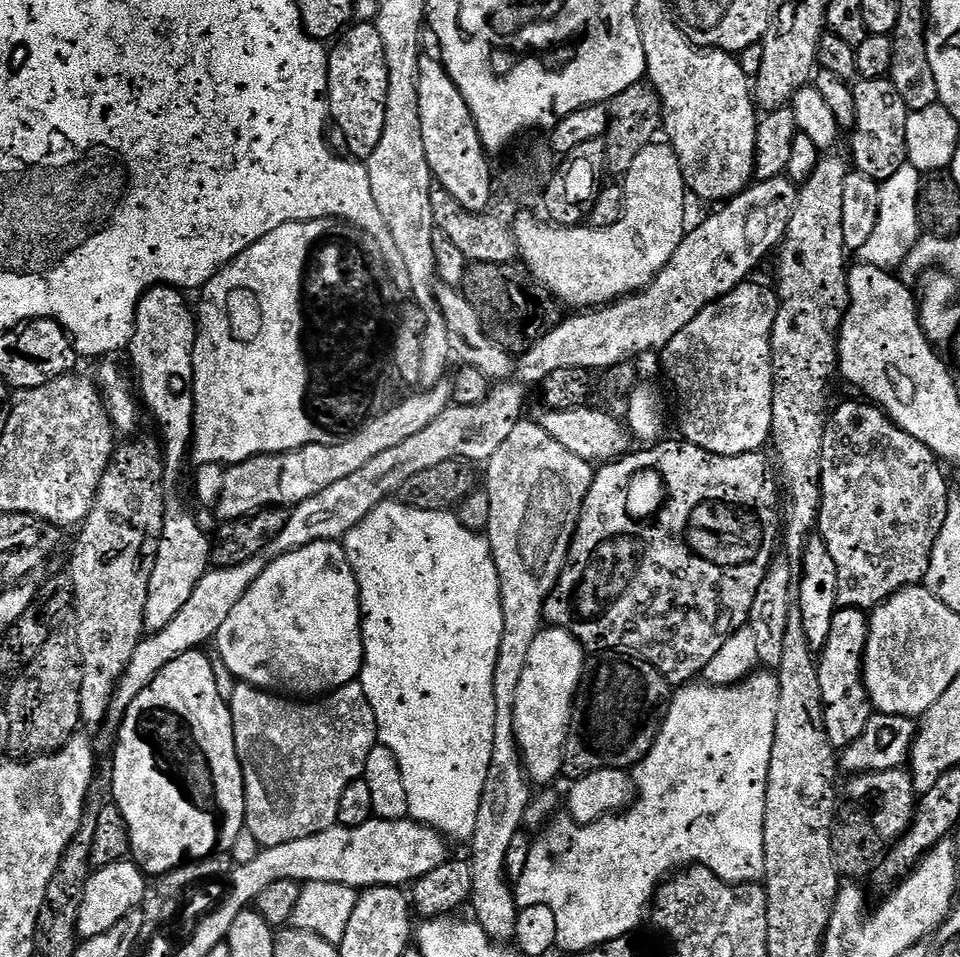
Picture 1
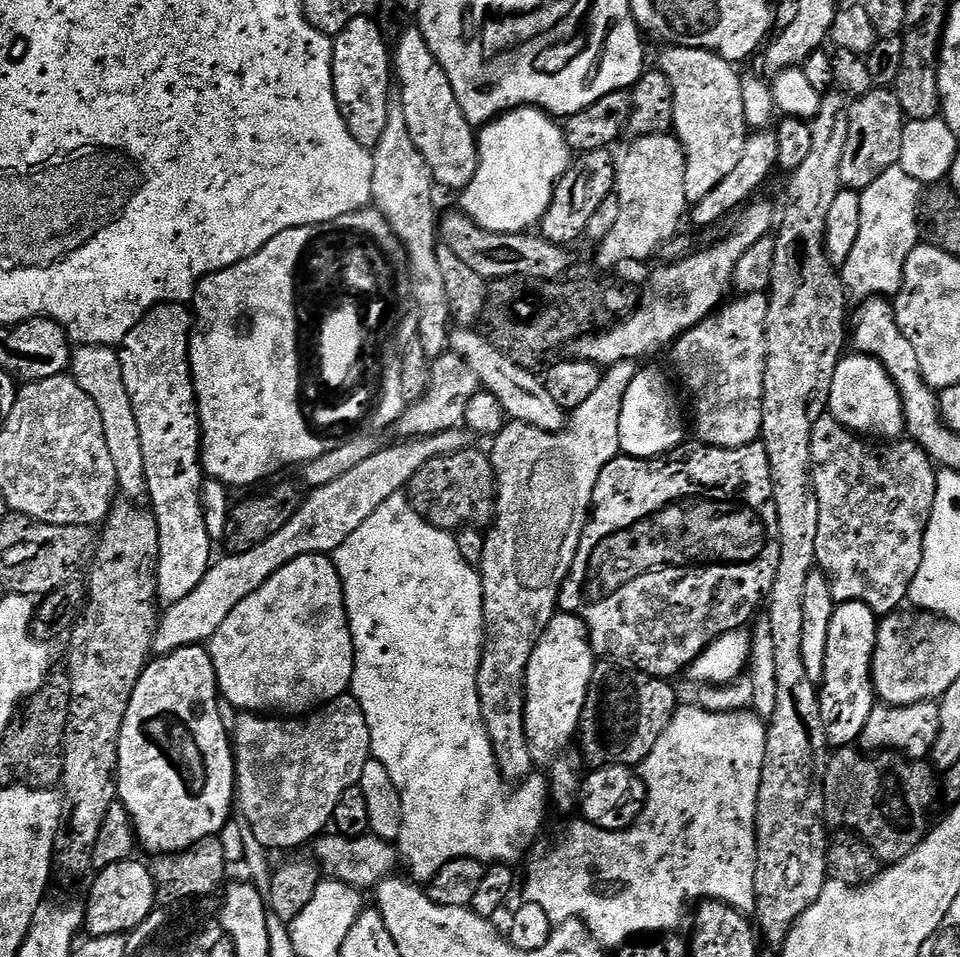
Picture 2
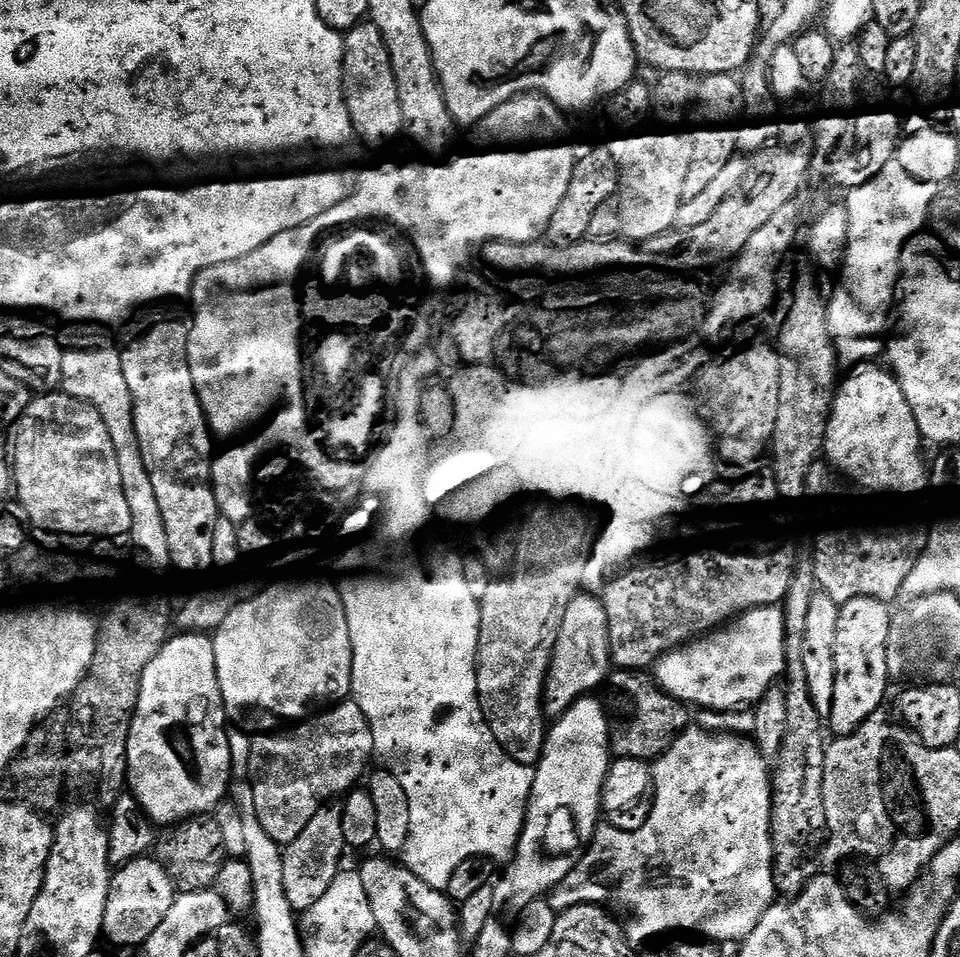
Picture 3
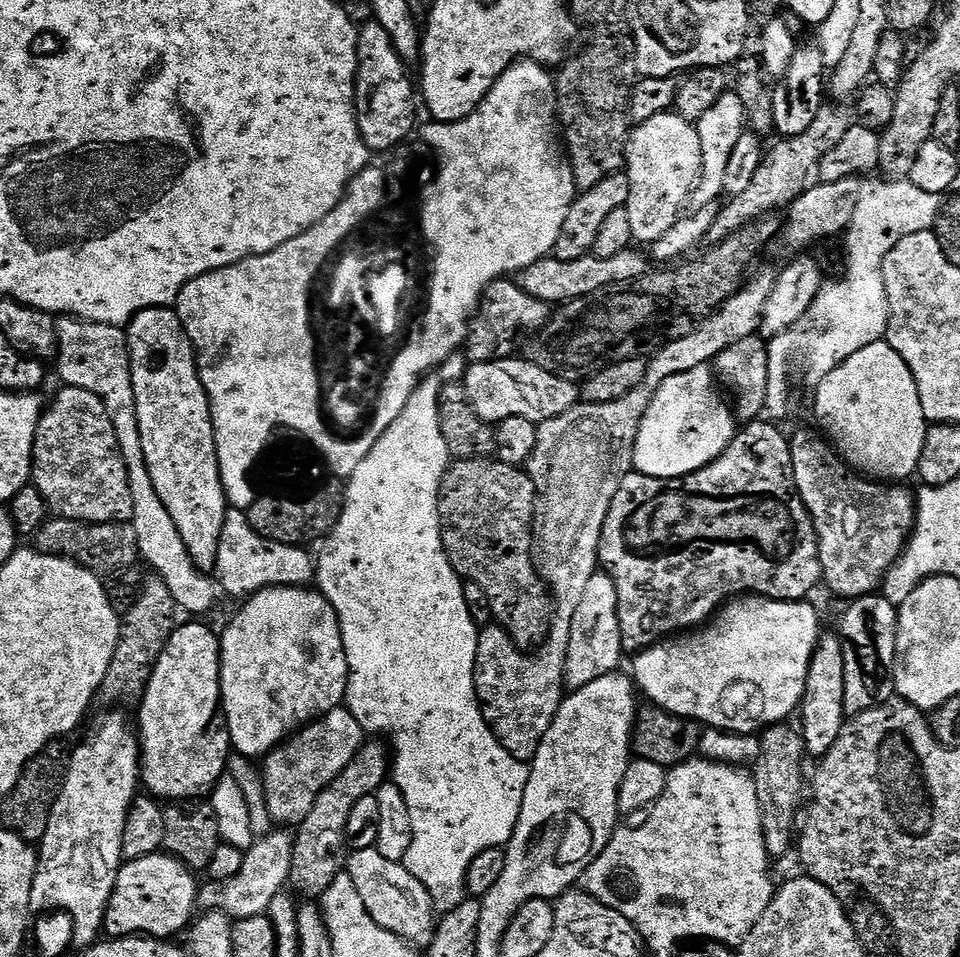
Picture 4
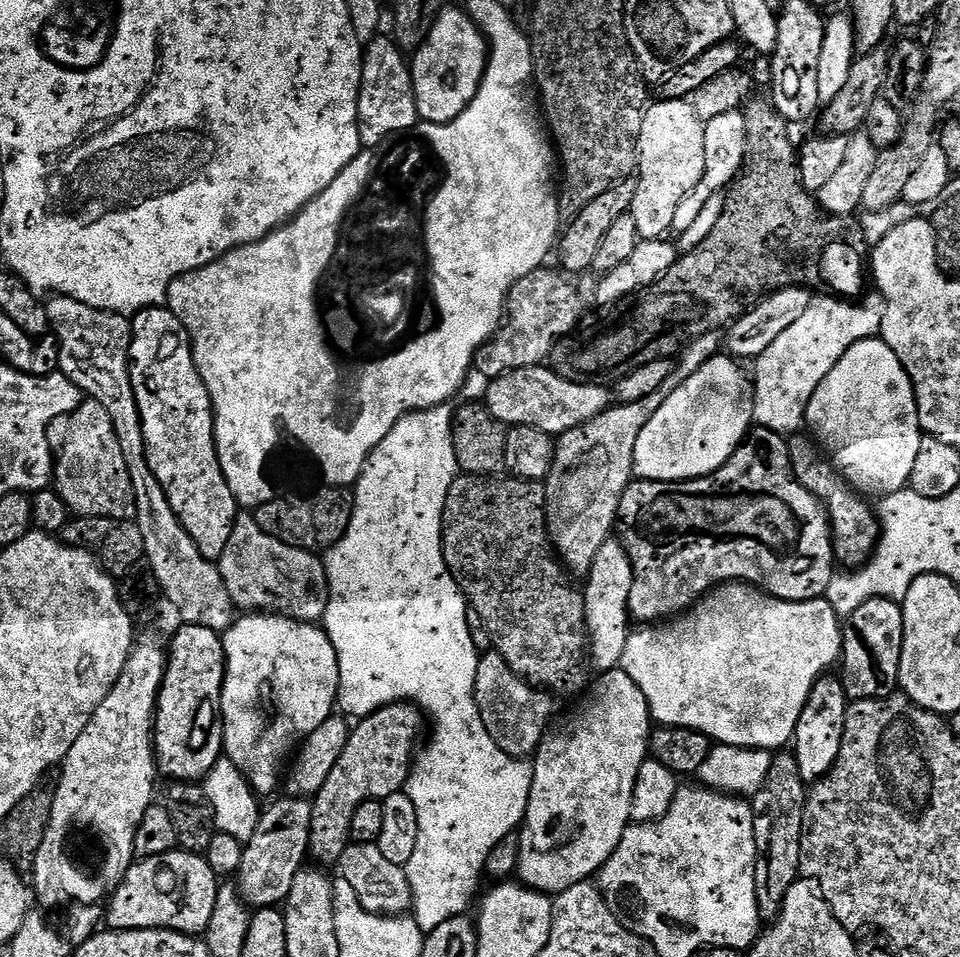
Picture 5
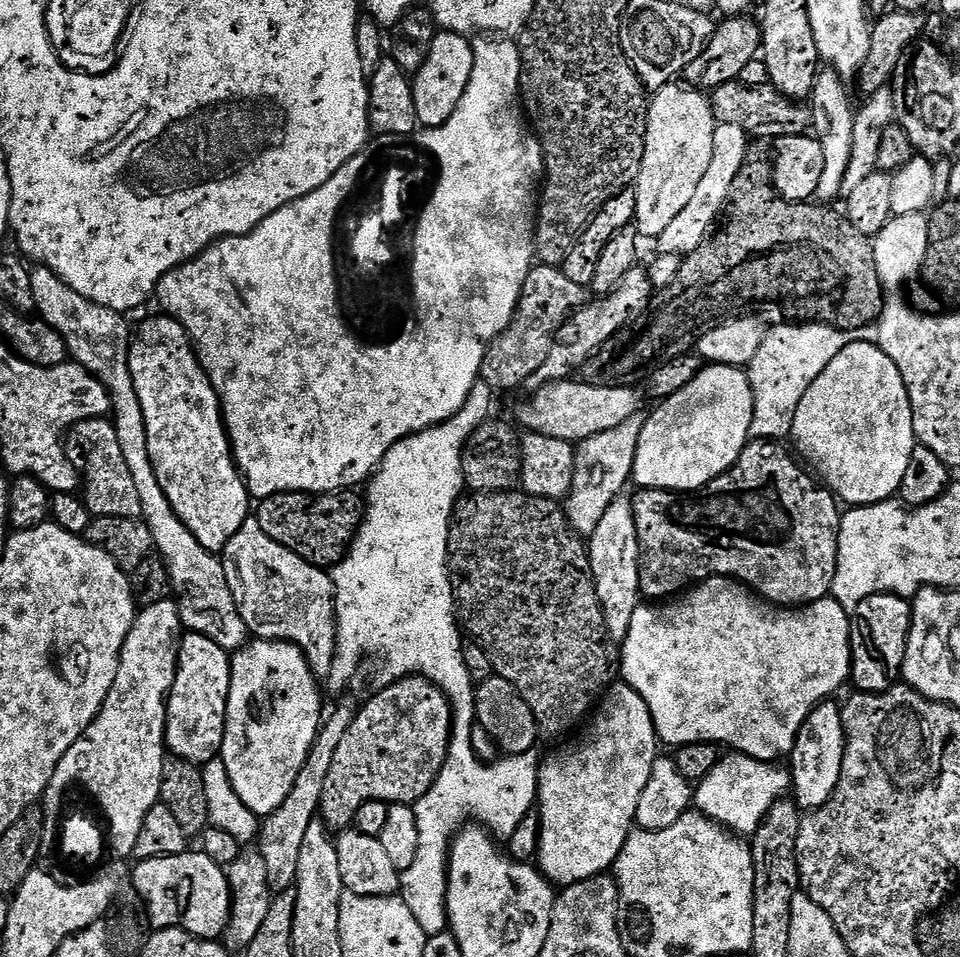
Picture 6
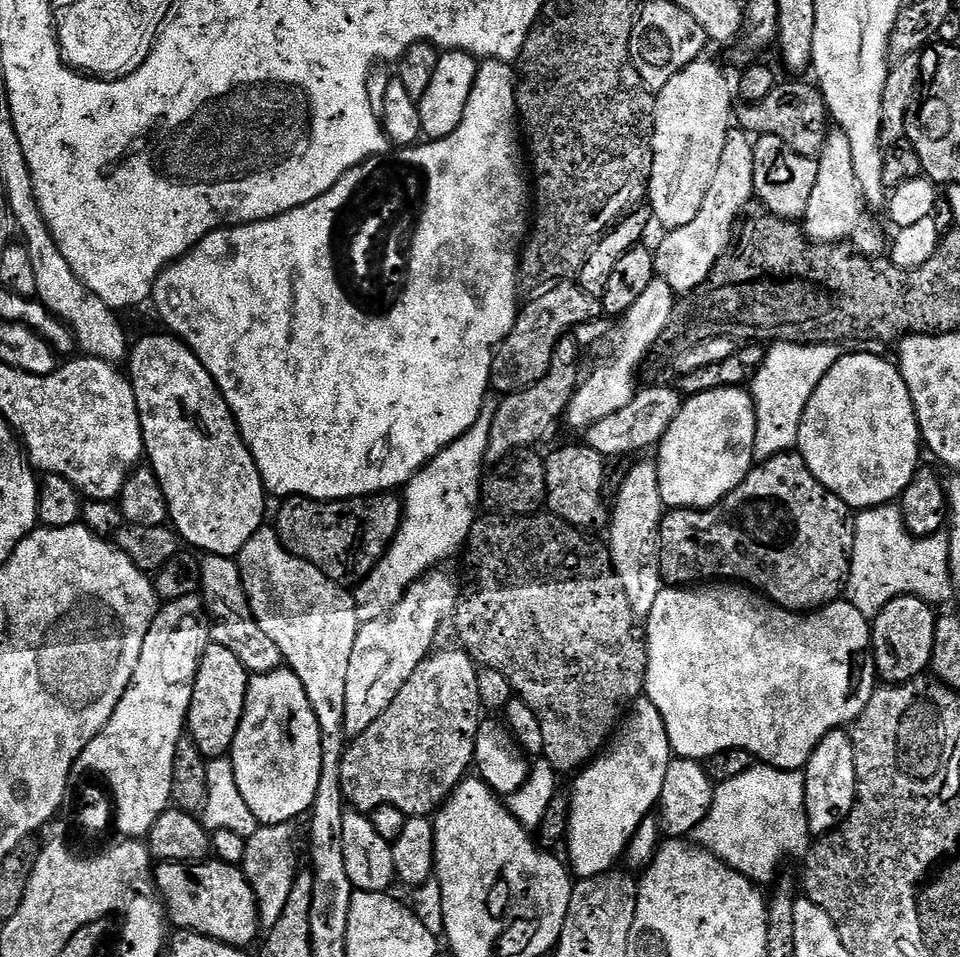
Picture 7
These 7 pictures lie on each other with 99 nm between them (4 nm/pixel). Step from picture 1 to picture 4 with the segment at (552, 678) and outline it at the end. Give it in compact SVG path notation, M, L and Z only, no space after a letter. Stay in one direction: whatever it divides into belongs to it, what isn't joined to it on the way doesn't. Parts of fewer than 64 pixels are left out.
M600 570L586 585L578 611L574 613L574 622L570 626L570 646L564 671L565 685L575 690L594 682L594 678L617 671L621 667L620 656L622 657L623 652L618 622L618 590L607 572Z

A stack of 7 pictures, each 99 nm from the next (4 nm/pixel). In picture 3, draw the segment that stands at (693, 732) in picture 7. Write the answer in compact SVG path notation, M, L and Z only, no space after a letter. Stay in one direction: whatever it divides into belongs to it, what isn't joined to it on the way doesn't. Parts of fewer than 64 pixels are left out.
M768 605L745 612L728 625L691 641L660 658L654 668L655 681L664 692L683 704L708 711L737 711L767 697L772 682L787 671L787 631L781 607Z

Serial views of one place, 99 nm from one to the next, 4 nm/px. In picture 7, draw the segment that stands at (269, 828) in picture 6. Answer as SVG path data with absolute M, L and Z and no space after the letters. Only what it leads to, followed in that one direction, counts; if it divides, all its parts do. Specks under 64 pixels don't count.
M432 570L409 584L406 593L388 608L393 607L385 616L373 615L373 620L364 620L359 625L344 679L341 710L345 737L356 738L371 729L372 723L388 708L401 685L433 651L432 639L440 623L455 613L457 585L452 585L451 578L440 571Z

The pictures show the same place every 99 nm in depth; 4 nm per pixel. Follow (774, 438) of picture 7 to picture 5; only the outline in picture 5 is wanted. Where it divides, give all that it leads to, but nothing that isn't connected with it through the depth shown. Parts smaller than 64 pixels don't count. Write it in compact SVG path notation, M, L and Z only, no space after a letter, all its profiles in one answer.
M832 294L823 295L817 295L812 299L806 311L802 313L802 318L798 318L798 322L792 323L785 332L778 334L778 338L774 338L774 342L770 342L770 346L766 346L766 350L762 350L762 354L755 357L756 380L754 376L752 418L761 428L781 434L799 433L806 424L804 415L810 398L814 398L814 390L818 390L822 378L826 378L826 374L830 374L830 370L838 366L842 354L846 354L850 346L863 340L873 339L879 333L884 317L883 296L865 295L859 302L853 302L851 299L837 298Z

